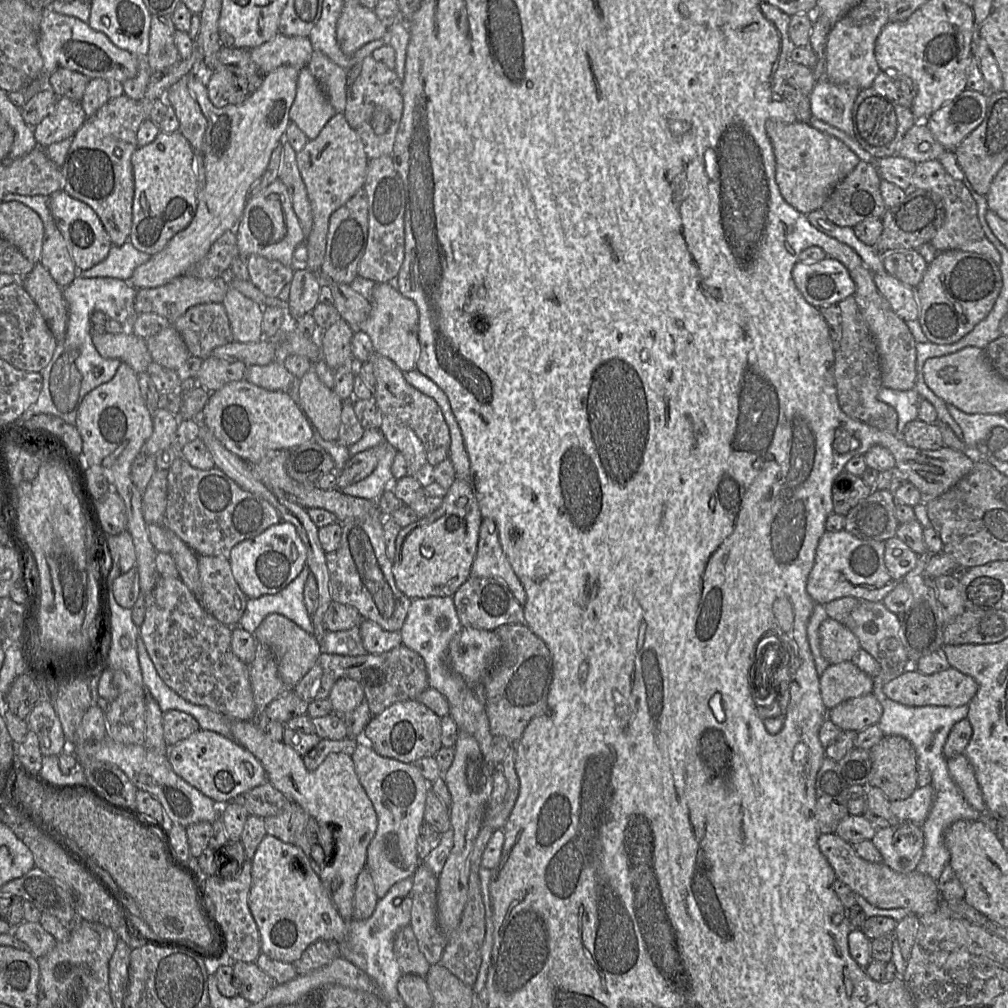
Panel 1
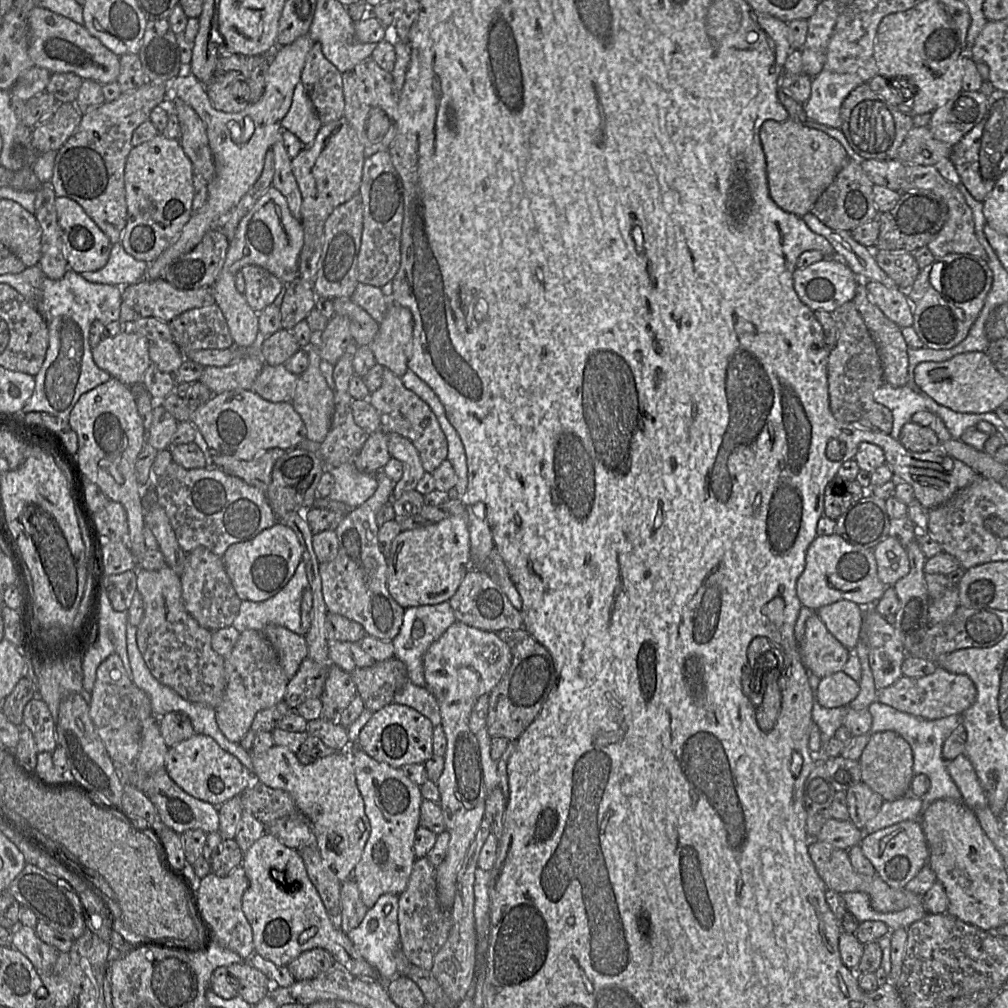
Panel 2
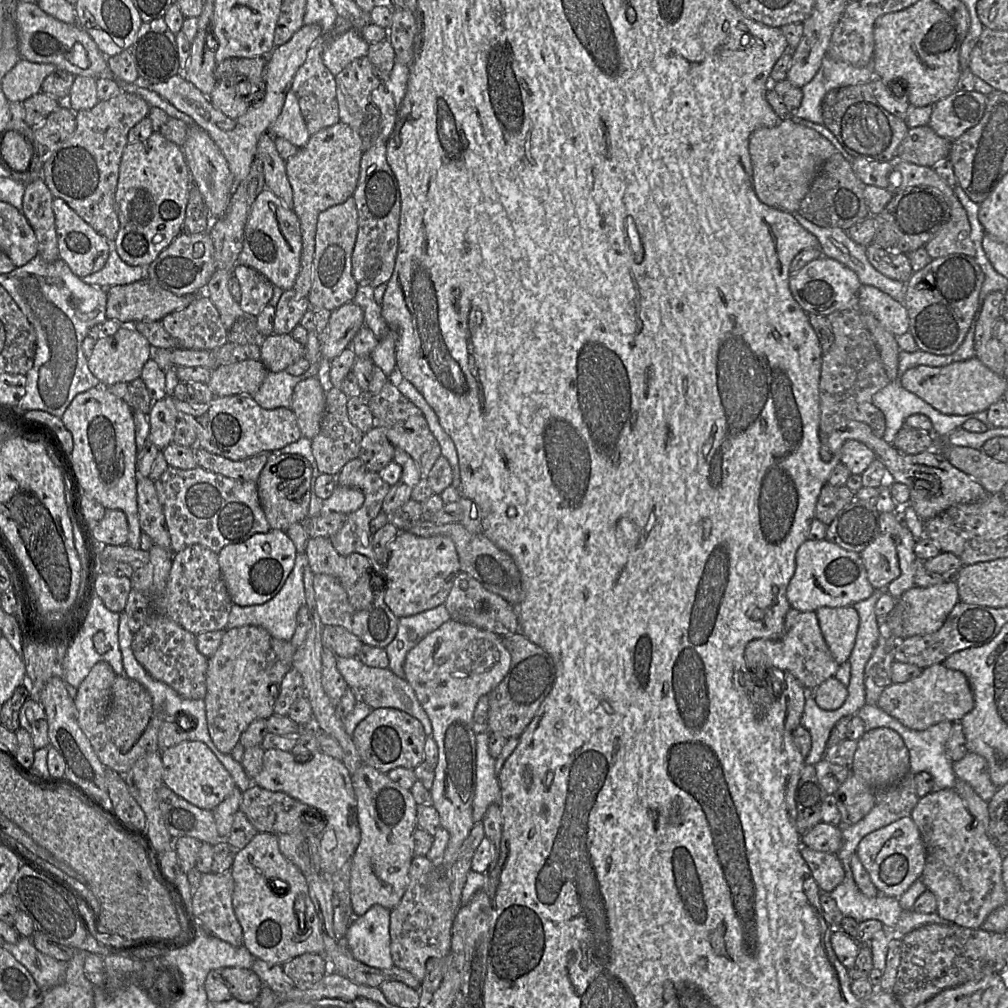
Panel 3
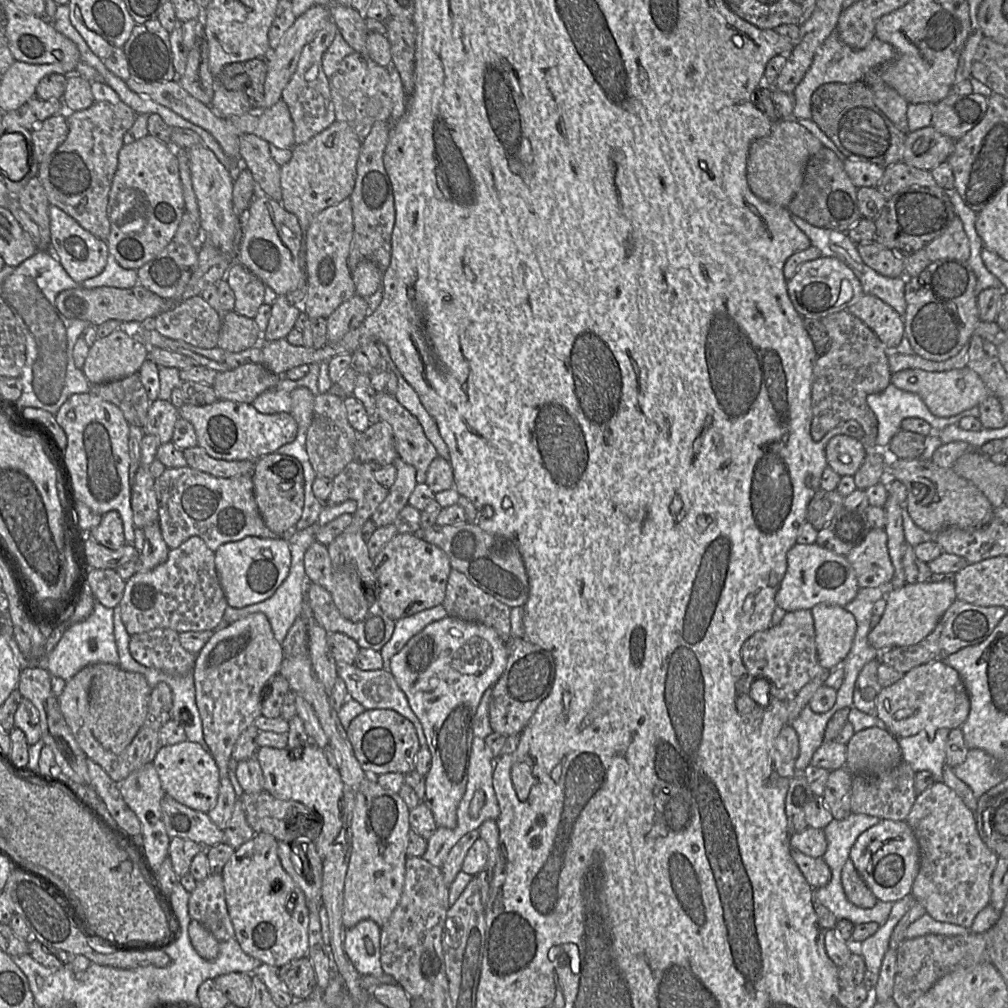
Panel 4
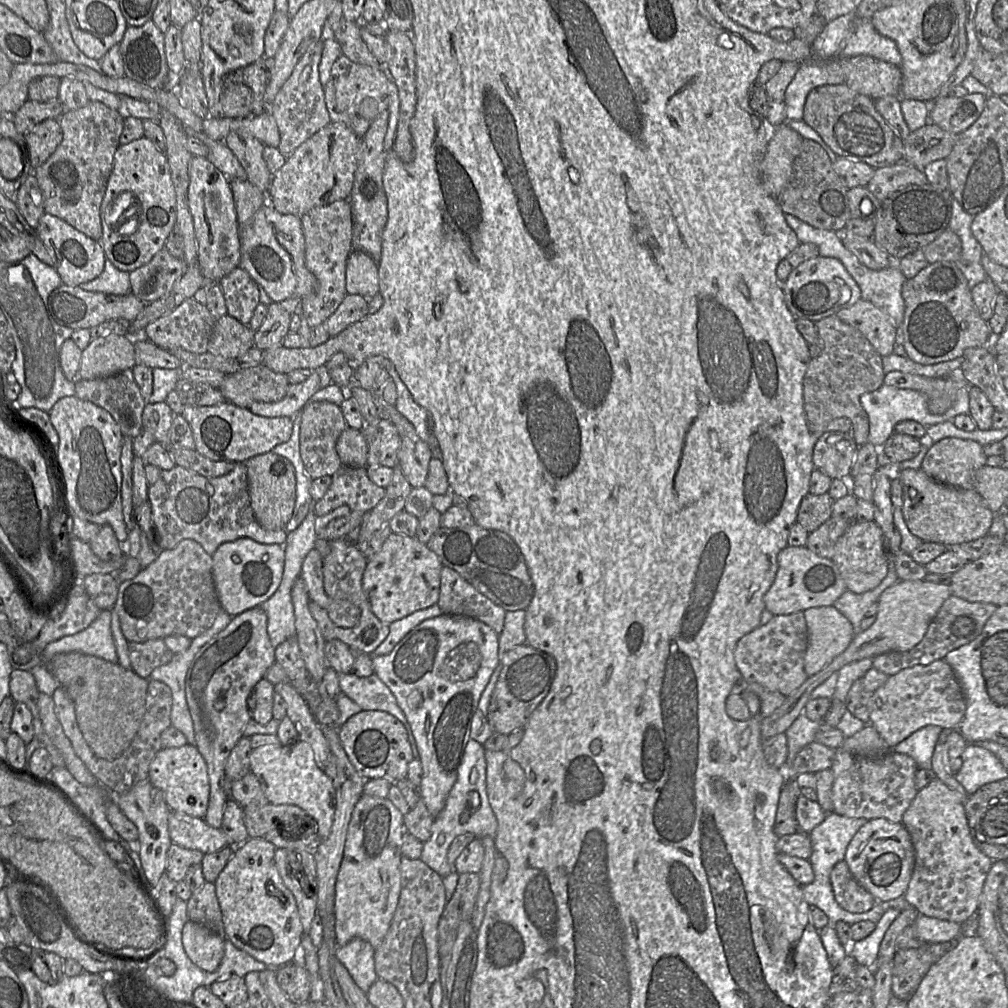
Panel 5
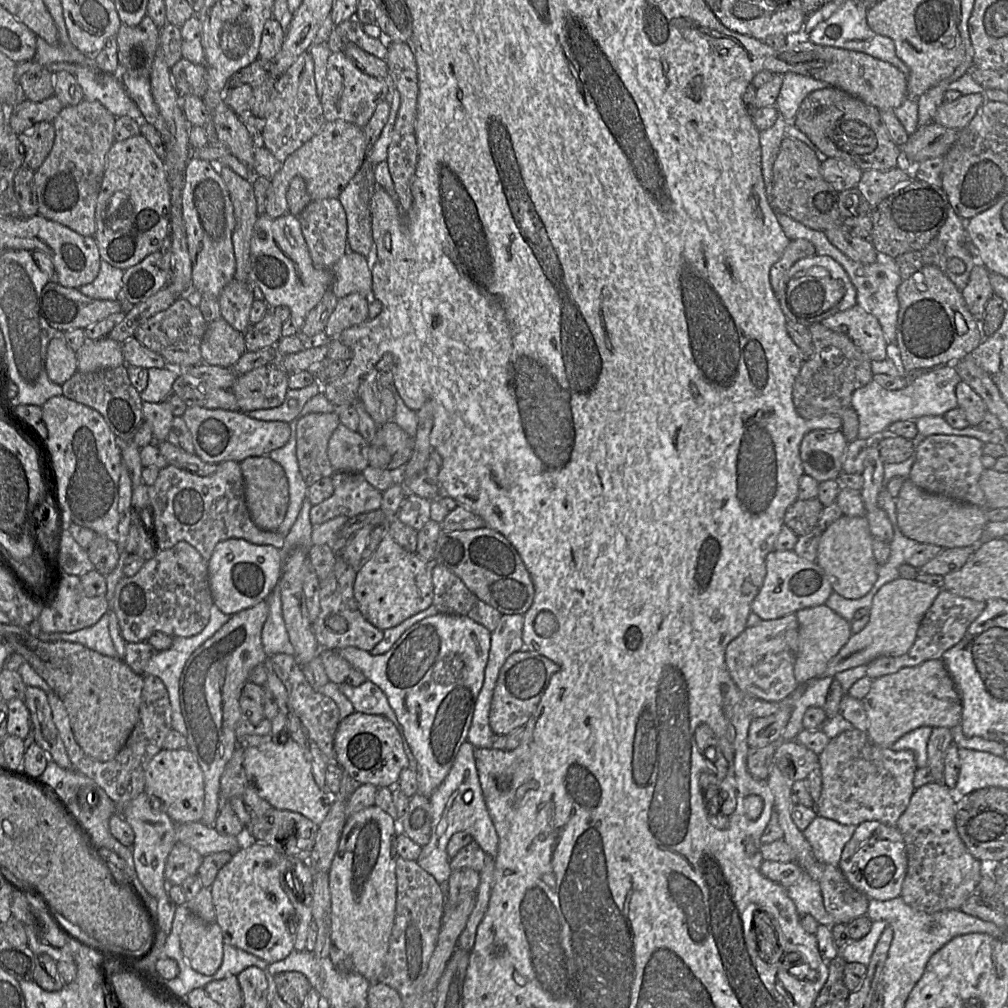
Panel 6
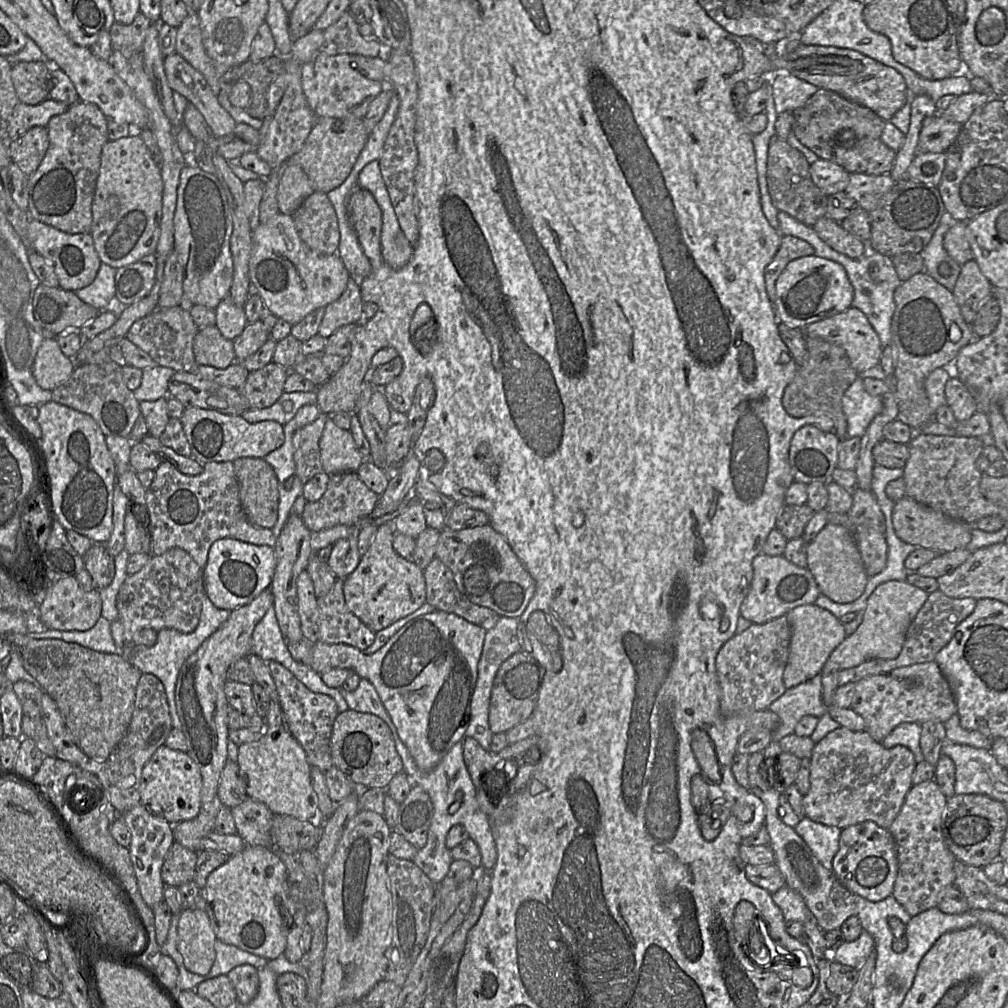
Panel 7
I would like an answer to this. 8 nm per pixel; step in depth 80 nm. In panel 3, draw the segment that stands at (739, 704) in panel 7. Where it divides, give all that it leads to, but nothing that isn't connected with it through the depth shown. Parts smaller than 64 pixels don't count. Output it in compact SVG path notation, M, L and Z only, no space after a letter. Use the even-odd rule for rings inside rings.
M815 611L800 612L793 626L777 640L754 639L747 643L744 650L746 666L757 679L772 677L778 682L777 687L782 689L781 675L793 676L808 692L814 691L817 686L839 669L839 664L833 658L821 633Z

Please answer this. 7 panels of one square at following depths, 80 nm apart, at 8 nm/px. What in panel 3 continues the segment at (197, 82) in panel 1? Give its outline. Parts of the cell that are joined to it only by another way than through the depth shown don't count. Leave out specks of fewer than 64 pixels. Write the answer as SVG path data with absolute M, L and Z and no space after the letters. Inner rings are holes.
M304 24L286 43L275 47L268 55L268 70L266 73L266 95L263 103L249 110L238 118L230 118L216 109L208 96L204 95L192 83L180 75L168 80L151 84L138 80L136 83L171 103L179 111L187 114L195 124L204 129L223 153L233 176L235 187L250 173L252 164L256 159L257 144L262 135L266 134L270 126L280 115L287 94L291 90L293 78L300 66L304 63L308 50L323 34L318 24Z

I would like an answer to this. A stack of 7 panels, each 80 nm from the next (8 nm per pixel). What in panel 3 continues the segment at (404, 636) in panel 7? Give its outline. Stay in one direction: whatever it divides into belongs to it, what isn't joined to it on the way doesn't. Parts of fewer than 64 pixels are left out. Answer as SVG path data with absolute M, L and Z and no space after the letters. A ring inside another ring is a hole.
M449 620L438 629L426 635L407 654L403 670L404 678L414 689L432 725L432 737L438 746L438 761L435 779L430 789L431 804L436 808L441 828L449 832L449 841L444 853L441 869L446 871L455 862L459 851L475 823L472 805L476 792L476 734L473 730L473 716L479 699L490 692L504 679L510 666L510 654L499 635Z

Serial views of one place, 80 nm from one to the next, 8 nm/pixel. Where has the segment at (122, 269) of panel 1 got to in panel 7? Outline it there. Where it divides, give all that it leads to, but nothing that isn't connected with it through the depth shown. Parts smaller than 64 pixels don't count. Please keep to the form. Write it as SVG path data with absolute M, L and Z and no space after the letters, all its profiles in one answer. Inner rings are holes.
M101 262L98 273L93 282L74 292L83 302L98 310L116 308L115 274L115 268Z

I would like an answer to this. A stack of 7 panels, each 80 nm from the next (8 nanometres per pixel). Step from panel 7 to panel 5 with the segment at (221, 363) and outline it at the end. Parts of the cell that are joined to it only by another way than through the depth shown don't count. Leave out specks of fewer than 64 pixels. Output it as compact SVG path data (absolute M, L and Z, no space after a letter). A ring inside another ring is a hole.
M226 314L216 320L207 352L224 358L237 358L254 346L254 330Z

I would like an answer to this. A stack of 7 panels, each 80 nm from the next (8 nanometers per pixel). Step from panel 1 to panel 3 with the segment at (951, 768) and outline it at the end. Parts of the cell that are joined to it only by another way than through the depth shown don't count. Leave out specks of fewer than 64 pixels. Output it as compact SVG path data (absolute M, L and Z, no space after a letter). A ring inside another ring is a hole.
M968 751L961 760L953 762L953 771L957 779L967 782L986 802L997 790L990 779L986 760L976 753Z

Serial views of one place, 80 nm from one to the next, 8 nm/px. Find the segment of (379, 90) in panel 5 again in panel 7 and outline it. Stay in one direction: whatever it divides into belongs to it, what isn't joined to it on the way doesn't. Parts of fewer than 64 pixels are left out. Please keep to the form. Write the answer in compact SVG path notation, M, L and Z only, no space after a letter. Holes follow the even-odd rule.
M319 52L313 63L319 98L314 111L317 118L363 119L372 101L387 86L385 82L371 80L364 76L357 69L353 54L327 55Z

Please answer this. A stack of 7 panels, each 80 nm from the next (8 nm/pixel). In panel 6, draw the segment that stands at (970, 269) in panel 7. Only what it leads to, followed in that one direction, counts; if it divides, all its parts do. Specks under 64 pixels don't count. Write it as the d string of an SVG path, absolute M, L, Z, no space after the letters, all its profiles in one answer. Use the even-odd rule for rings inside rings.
M976 264L972 268L968 283L961 293L969 312L975 320L981 322L985 314L985 306L994 294L989 271L982 264Z

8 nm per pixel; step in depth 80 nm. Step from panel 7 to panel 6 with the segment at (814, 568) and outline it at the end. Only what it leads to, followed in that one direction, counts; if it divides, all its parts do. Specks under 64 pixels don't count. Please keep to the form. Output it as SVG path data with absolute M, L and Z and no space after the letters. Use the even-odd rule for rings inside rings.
M842 516L823 531L816 562L830 580L833 592L846 599L858 599L867 594L877 580L879 565L872 550L872 536L867 519L863 517Z

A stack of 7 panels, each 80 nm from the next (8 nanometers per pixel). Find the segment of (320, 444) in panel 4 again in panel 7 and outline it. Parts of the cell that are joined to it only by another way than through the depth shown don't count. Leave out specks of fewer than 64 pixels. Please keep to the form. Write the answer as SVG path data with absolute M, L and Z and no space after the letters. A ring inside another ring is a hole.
M322 414L313 422L298 429L293 436L296 474L304 484L322 473L319 441L330 415Z

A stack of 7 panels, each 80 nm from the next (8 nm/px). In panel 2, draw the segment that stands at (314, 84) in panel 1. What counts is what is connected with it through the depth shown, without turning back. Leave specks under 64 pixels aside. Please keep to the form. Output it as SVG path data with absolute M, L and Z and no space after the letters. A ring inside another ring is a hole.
M301 82L295 87L291 107L281 125L283 129L295 134L304 146L313 143L322 127L322 123Z

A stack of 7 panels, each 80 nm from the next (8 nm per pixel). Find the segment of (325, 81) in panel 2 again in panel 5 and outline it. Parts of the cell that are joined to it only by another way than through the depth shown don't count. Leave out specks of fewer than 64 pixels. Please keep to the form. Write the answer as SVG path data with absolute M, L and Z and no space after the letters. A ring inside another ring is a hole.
M319 40L306 50L296 64L291 76L283 84L271 105L267 106L280 132L279 151L288 158L306 140L331 122L325 103L324 86L319 79L319 63L323 41Z

